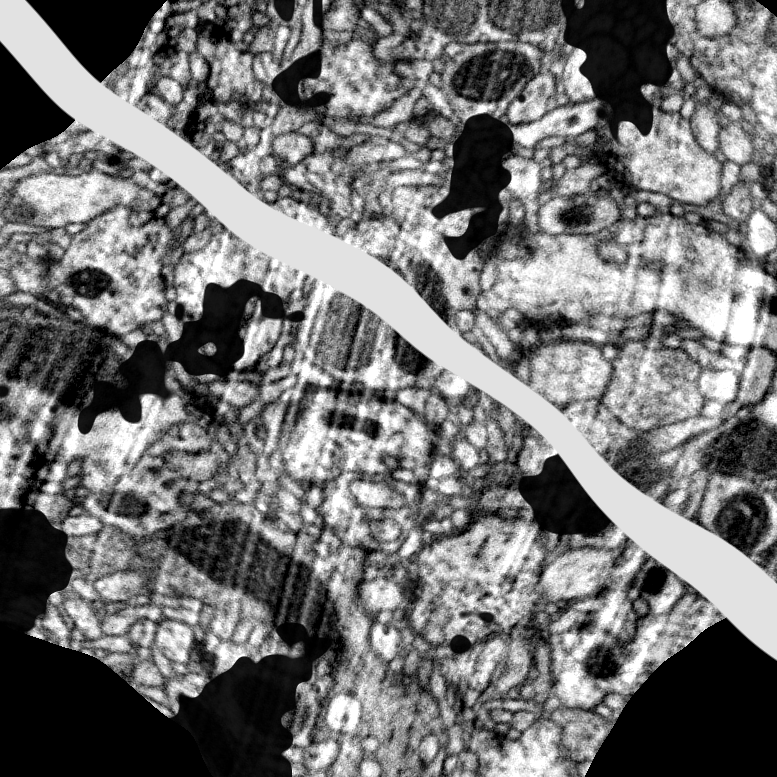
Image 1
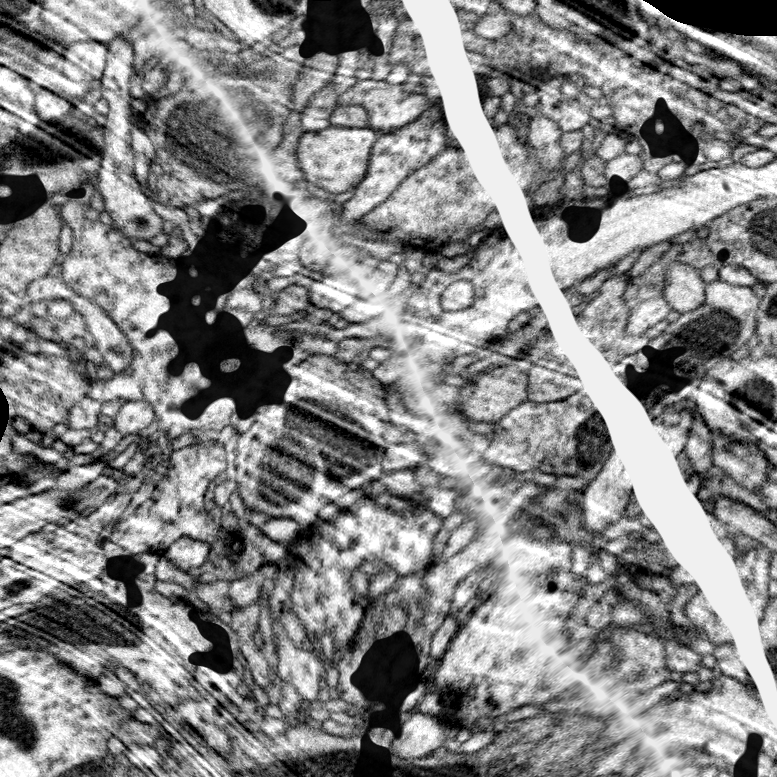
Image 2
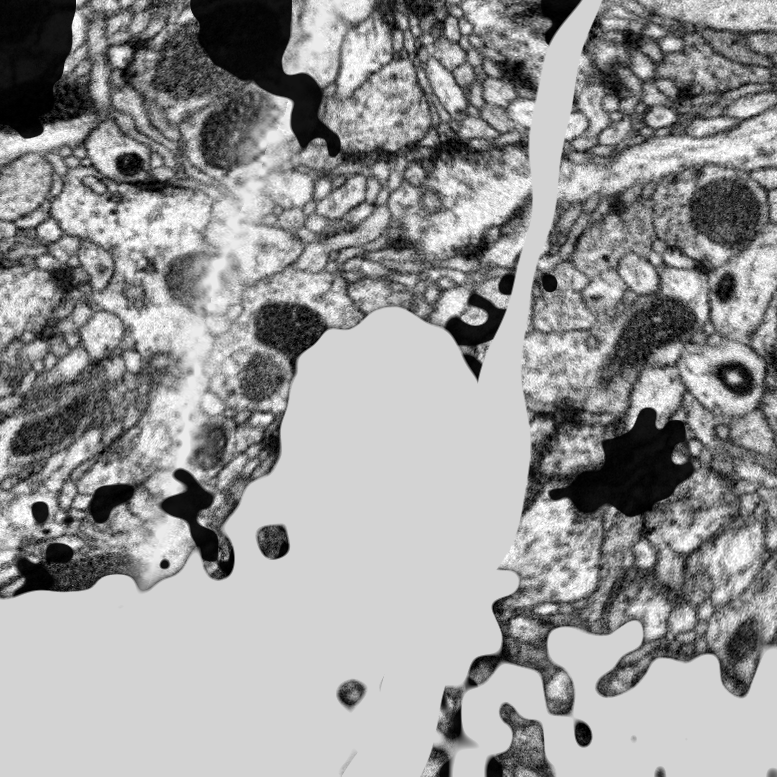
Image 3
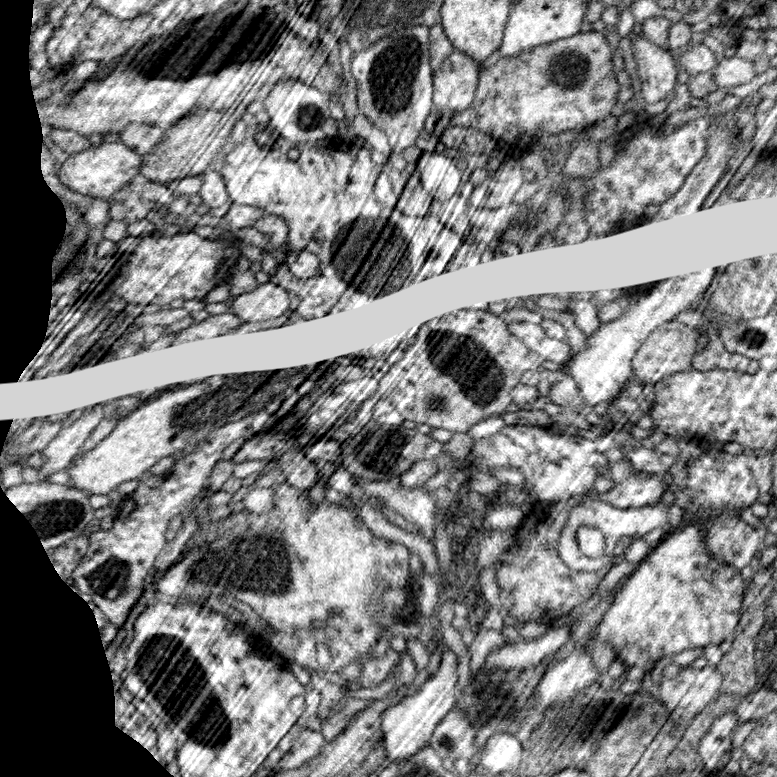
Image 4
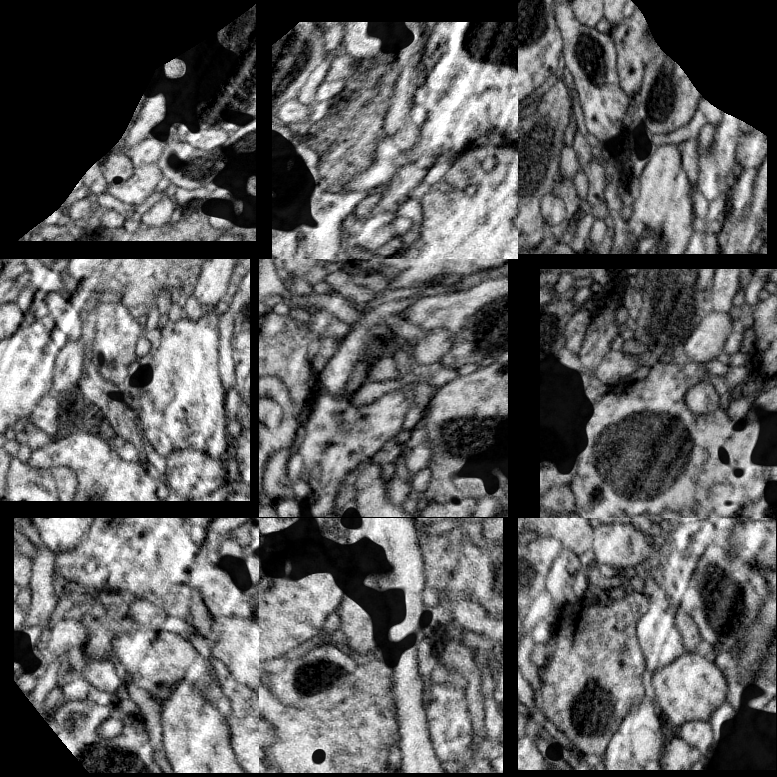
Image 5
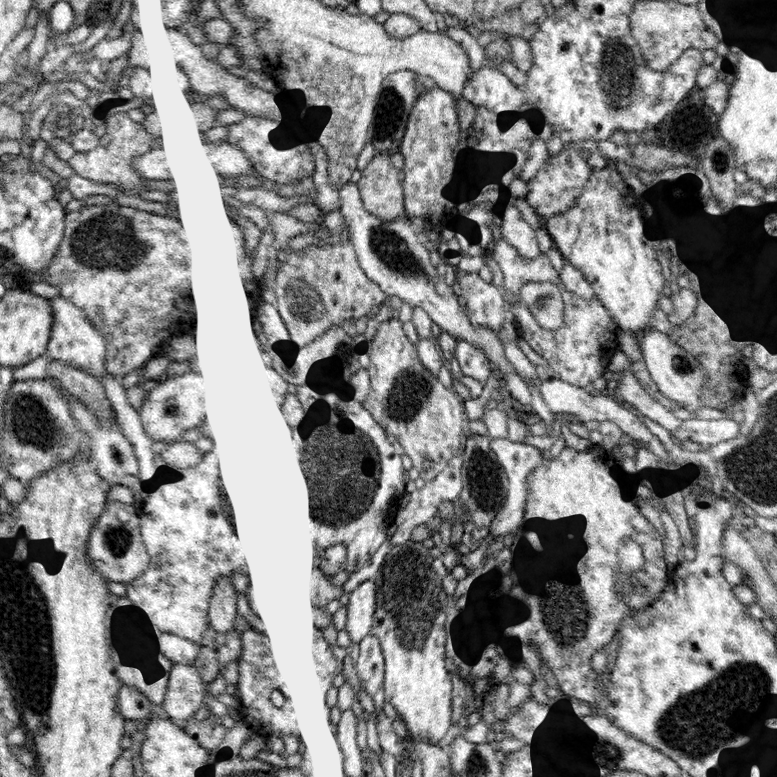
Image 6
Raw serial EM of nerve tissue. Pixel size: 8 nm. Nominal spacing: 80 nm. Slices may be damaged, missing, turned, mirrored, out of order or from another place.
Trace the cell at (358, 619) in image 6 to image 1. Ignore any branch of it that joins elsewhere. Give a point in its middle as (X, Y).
(292, 148)

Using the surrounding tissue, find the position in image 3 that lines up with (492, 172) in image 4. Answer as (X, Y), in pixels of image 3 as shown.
(339, 186)

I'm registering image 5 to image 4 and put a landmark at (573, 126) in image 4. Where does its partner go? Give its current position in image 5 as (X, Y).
(555, 677)

